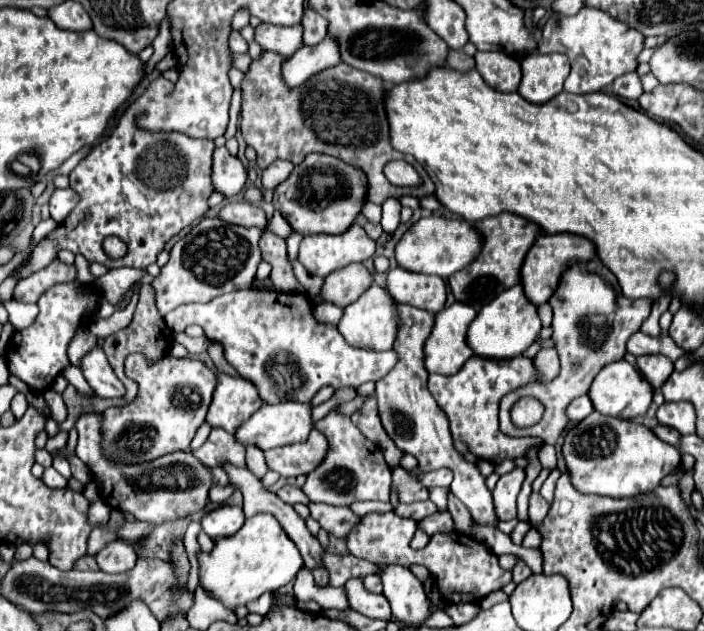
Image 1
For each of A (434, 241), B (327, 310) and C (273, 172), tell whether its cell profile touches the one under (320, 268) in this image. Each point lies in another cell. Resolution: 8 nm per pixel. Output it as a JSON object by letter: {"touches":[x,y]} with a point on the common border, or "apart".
{"A":"apart","B":"apart","C":"apart"}

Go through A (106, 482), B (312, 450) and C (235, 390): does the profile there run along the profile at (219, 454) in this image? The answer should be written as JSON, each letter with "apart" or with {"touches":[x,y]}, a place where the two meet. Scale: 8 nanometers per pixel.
{"A":{"touches":[199,460]},"B":"apart","C":{"touches":[223,429]}}

